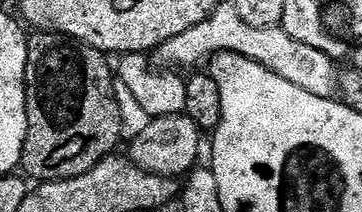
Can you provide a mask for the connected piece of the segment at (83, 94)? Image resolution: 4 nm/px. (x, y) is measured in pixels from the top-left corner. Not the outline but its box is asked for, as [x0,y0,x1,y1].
[21,31,124,182]

